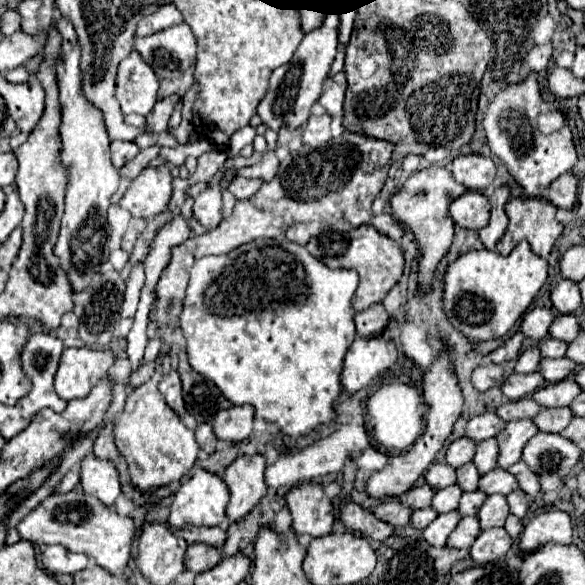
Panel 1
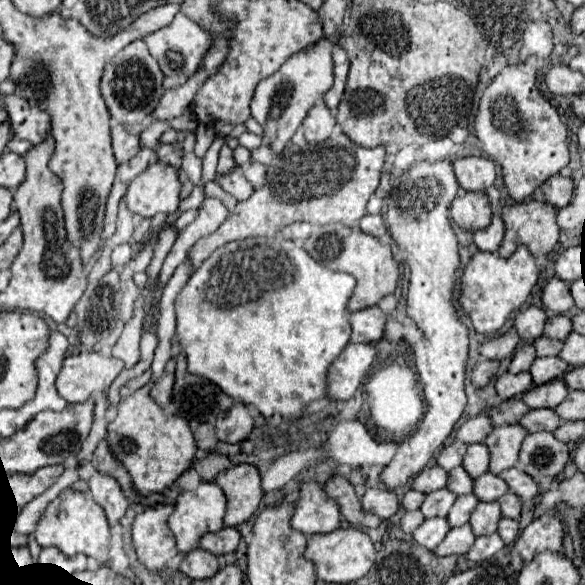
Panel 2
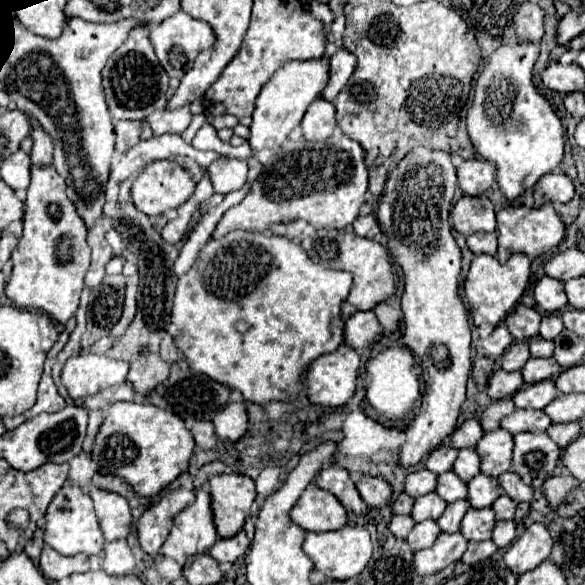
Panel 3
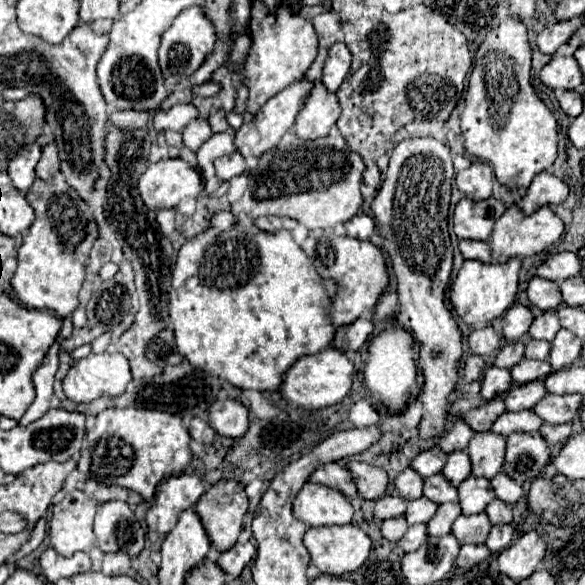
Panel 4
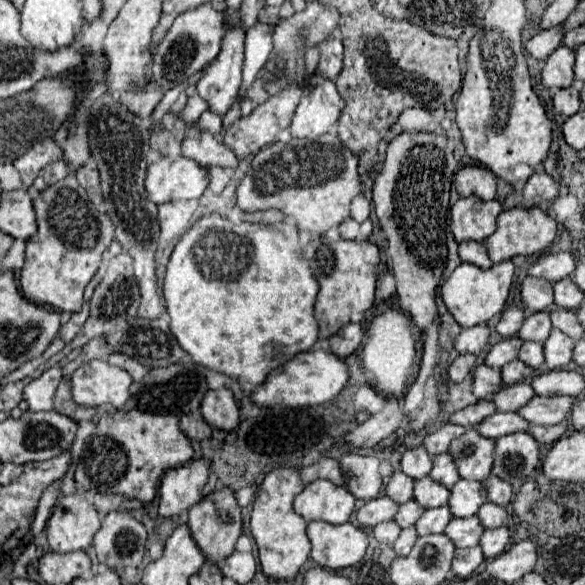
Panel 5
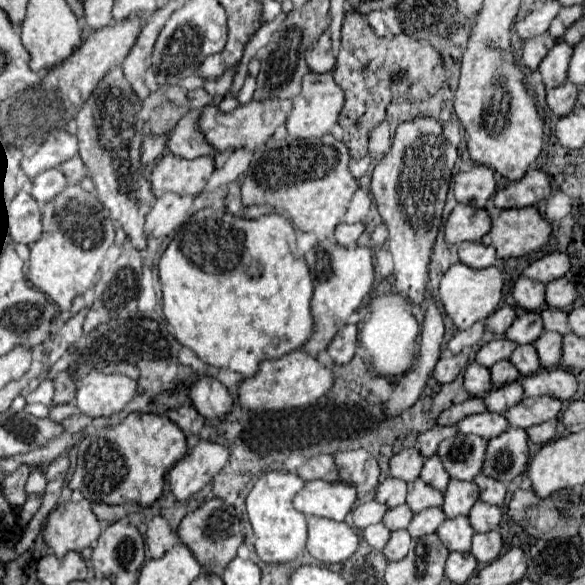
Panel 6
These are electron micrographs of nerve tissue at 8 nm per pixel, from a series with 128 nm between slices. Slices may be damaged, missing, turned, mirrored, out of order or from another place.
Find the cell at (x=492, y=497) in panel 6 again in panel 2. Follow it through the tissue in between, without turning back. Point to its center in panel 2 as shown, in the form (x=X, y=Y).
(x=526, y=489)

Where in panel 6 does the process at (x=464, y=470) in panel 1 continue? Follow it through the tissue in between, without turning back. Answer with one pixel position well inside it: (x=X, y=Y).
(x=419, y=496)

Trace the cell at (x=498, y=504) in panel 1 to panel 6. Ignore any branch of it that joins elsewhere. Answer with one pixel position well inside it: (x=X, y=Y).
(x=456, y=534)

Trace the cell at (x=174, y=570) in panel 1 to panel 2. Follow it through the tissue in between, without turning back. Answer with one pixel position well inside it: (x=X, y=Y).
(x=155, y=544)

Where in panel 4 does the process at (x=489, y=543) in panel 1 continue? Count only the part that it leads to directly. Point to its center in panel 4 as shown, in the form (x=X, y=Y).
(x=469, y=556)

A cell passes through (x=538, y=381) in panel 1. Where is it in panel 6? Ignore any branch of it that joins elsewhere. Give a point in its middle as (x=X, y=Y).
(x=478, y=379)

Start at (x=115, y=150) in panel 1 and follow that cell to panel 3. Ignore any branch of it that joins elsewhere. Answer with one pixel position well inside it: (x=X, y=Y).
(x=129, y=133)

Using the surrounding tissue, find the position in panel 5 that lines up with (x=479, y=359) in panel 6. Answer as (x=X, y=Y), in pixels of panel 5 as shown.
(x=479, y=359)

